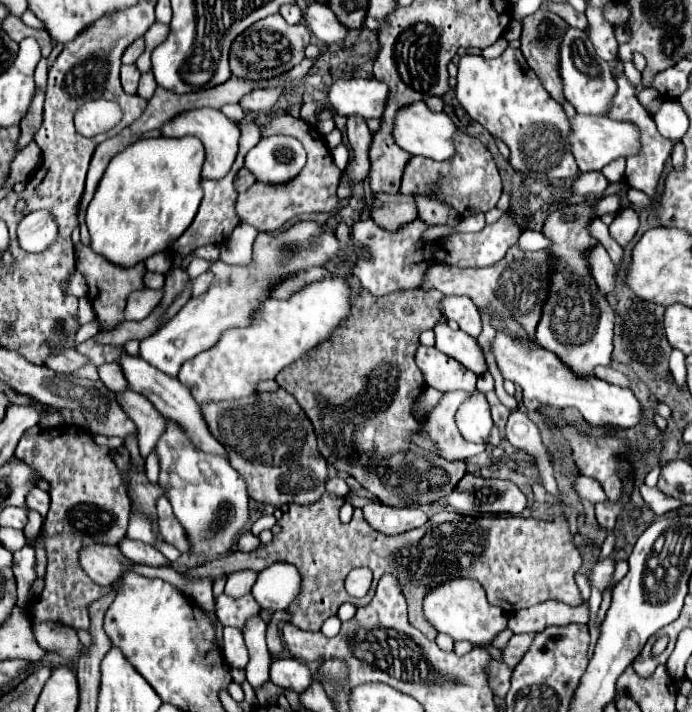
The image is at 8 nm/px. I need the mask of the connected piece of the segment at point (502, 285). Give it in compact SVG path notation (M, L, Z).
M513 245L507 255L489 267L481 269L461 269L461 267L441 267L435 265L427 271L427 281L423 289L439 289L443 295L467 295L475 301L477 307L489 307L503 319L517 321L529 339L535 337L537 323L543 313L543 305L549 297L551 275L555 271L555 257L551 251L541 249L537 253L527 253Z

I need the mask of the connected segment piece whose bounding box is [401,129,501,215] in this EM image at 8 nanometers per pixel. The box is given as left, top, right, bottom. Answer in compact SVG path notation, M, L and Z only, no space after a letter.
M459 129L455 135L455 149L457 153L443 163L431 163L431 159L427 157L411 157L403 171L401 193L415 195L433 191L437 193L437 197L445 199L447 205L455 207L459 215L491 211L501 197L501 175L491 153L479 139L471 137L463 129Z

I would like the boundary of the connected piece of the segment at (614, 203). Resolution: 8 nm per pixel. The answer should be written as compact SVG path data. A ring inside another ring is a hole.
M608 195L602 198L595 207L595 215L601 217L606 213L616 213L621 209L621 197L618 195Z

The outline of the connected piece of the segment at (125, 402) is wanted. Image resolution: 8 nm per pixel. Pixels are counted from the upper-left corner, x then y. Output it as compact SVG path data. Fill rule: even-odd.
M131 389L119 391L117 403L129 415L129 419L137 425L139 451L141 451L141 457L147 457L155 447L155 439L159 439L159 435L163 433L163 427L167 425L165 417L159 411L155 411L155 407L143 395Z

